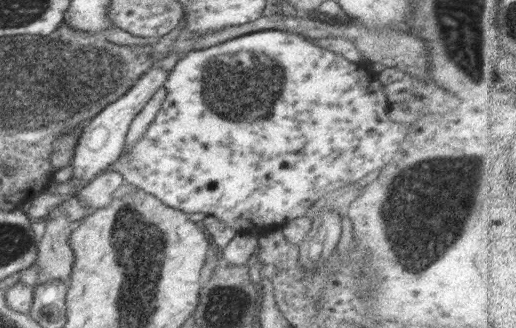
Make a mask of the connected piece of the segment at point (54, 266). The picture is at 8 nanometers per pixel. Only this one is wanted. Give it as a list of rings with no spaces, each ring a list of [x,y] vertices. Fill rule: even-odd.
[[[61,199],[47,215],[45,235],[38,243],[36,264],[39,266],[38,285],[48,280],[62,280],[68,283],[74,262],[73,250],[69,242],[74,223],[68,220],[62,210]]]

